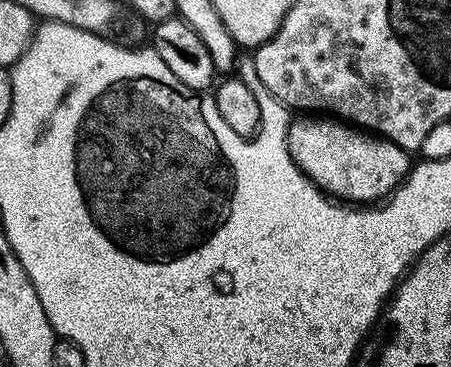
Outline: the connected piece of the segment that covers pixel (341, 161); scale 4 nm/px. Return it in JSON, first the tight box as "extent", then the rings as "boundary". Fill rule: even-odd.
{"extent":[288,116,410,204],"boundary":[[[300,116],[288,123],[288,151],[294,164],[325,194],[348,204],[372,204],[392,193],[410,169],[409,151],[386,138],[361,132],[357,127],[332,116]]]}

